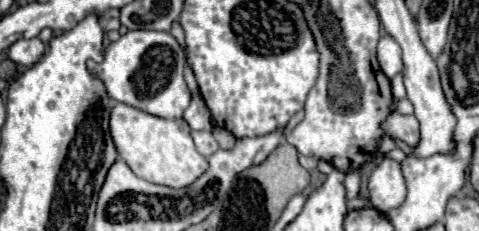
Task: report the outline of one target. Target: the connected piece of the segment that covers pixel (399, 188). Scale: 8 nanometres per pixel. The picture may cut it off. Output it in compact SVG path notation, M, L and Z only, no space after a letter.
M370 178L368 190L372 206L382 212L398 208L406 198L406 184L402 178Z

